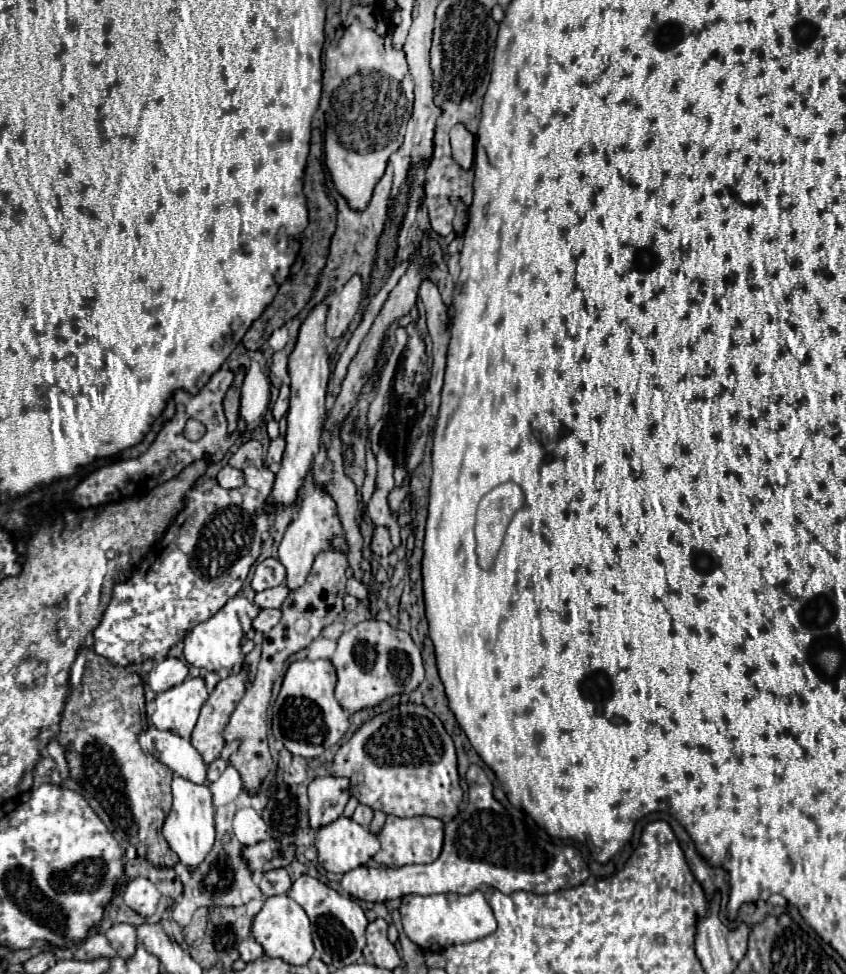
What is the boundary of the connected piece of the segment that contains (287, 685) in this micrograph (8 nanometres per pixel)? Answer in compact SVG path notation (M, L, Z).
M327 659L293 661L285 673L283 687L273 705L273 735L293 755L319 757L325 749L337 745L349 729L349 713L335 699L337 673Z

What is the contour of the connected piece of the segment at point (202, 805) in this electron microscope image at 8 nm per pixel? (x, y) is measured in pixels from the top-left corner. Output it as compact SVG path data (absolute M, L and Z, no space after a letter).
M179 775L173 777L171 783L171 791L173 791L173 805L171 811L165 819L163 825L163 835L169 843L169 847L179 855L181 863L189 865L191 869L197 867L205 855L211 851L213 847L213 839L215 839L215 807L213 807L213 795L209 789L209 783L191 783L189 779L183 779Z

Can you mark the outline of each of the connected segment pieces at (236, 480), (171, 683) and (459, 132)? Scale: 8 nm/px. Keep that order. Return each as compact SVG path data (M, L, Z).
M223 467L219 473L217 473L217 483L223 487L223 489L237 489L245 483L245 475L239 471L239 469L233 469L233 467Z
M167 657L165 661L153 665L153 669L147 675L147 681L149 681L149 687L155 693L163 693L163 691L183 683L187 673L189 673L189 669L187 669L187 665L181 659Z
M461 123L451 129L451 147L453 147L453 159L463 169L471 169L475 155L475 137Z

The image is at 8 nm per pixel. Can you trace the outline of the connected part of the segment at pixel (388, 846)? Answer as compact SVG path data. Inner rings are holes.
M389 815L385 821L385 827L377 835L377 839L381 841L381 851L375 855L377 863L383 863L387 867L403 867L409 863L431 863L441 853L441 845L444 841L444 824L441 823L441 819L435 819L435 817L401 819L401 817Z

